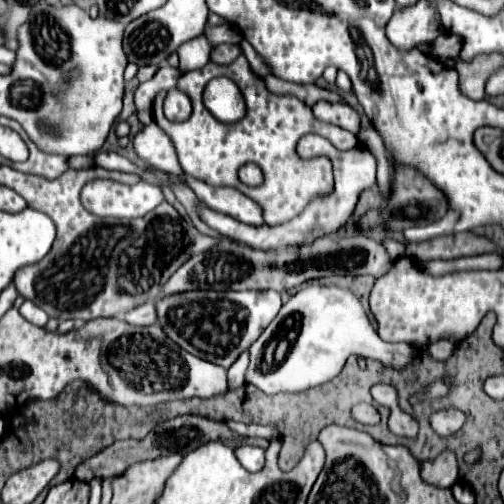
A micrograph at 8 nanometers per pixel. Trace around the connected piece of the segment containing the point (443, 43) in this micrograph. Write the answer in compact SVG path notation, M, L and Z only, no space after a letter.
M443 33L431 43L431 47L425 55L435 57L439 61L445 61L445 59L457 59L459 51L461 51L461 39L453 37L451 33Z

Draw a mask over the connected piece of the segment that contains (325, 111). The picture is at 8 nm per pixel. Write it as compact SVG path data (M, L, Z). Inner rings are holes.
M319 101L317 105L313 105L313 115L323 123L331 123L331 125L343 127L343 129L347 129L351 133L357 133L359 115L345 103Z

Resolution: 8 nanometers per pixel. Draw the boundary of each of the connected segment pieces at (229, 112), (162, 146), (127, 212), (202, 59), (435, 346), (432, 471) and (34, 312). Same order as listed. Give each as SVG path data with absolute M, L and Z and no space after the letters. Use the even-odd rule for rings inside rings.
M219 77L207 83L203 93L203 105L221 123L241 121L247 113L239 87L231 79L225 79L225 77Z
M149 123L135 135L133 147L135 147L137 157L147 167L183 175L181 167L177 165L177 157L173 155L173 143L169 143L165 133L155 123Z
M95 179L81 191L83 205L99 217L135 219L153 211L161 201L163 193L159 187L139 181L135 185L121 185L107 179Z
M201 35L201 37L195 37L193 41L181 45L181 49L177 53L179 53L179 61L181 61L179 71L187 73L193 69L201 69L203 65L209 63L211 47L209 47L205 35Z
M437 341L437 343L431 343L431 345L429 345L429 353L431 353L433 359L445 361L445 359L449 359L451 353L453 353L453 343L449 343L449 341Z
M445 449L435 459L421 463L421 477L435 487L453 487L459 479L459 465L453 451Z
M25 301L19 311L21 311L21 315L23 315L27 321L31 321L33 325L45 327L47 321L49 321L49 315L47 315L41 307L37 307L33 301Z

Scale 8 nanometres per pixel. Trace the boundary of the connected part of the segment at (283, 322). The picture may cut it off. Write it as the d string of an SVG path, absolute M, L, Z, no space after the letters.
M309 283L305 289L295 293L287 303L283 303L277 317L261 333L261 337L251 345L249 351L251 351L251 363L249 363L245 381L251 385L257 385L261 391L265 391L269 395L275 395L281 391L297 393L297 391L305 391L305 389L323 385L341 373L349 355L377 359L383 365L389 365L395 369L403 369L411 359L409 343L393 345L393 343L385 343L377 335L361 301L355 297L355 293L351 289L335 287L335 285L319 285L319 283Z

